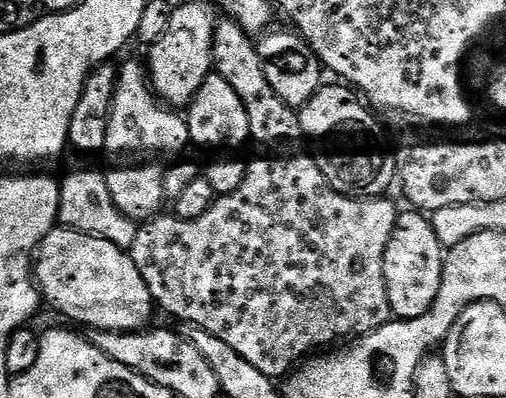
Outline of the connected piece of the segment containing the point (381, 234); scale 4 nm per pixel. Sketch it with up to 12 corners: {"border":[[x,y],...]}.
{"border":[[215,22],[248,109],[240,189],[128,248],[174,321],[278,381],[391,322],[400,211],[304,146],[255,40]]}

